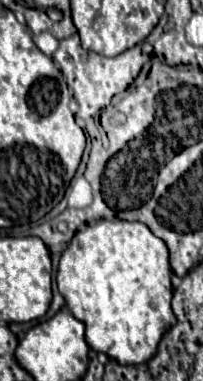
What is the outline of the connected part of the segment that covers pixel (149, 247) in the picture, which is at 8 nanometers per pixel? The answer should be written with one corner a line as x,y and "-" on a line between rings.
102,219
78,231
64,249
58,265
58,291
66,299
72,315
86,325
86,343
122,365
138,365
148,361
158,347
160,337
176,323
170,309
172,301
172,267
168,263
168,247
144,223

